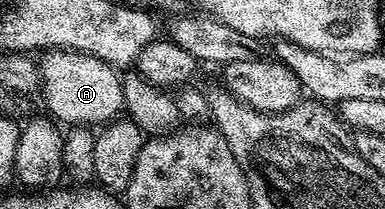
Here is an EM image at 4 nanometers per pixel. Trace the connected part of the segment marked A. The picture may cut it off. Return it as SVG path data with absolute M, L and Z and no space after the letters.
M56 48L45 54L48 55L38 62L40 89L48 105L47 113L57 123L96 128L113 121L119 115L116 113L124 110L121 75L107 62L77 50Z

